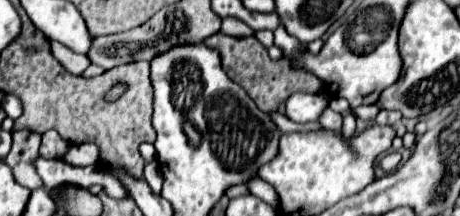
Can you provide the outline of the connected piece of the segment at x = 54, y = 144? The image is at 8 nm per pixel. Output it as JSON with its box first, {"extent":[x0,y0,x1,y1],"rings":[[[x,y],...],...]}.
{"extent":[40,131,70,159],"rings":[[[46,131],[42,135],[42,145],[40,145],[40,157],[44,159],[56,159],[64,157],[68,151],[70,143],[66,143],[56,131]]]}

